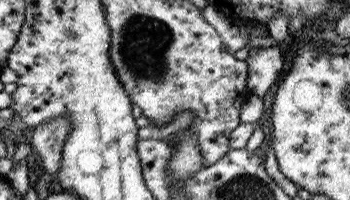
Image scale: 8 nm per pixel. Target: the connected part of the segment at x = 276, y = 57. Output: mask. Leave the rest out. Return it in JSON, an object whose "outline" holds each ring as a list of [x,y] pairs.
{"outline":[[[255,46],[249,48],[248,53],[249,55],[244,60],[247,68],[247,87],[250,89],[251,95],[263,97],[263,95],[267,93],[267,89],[269,89],[271,85],[275,85],[275,81],[279,80],[279,75],[281,75],[281,71],[283,71],[285,61],[283,61],[283,57],[281,56],[277,46]]]}

